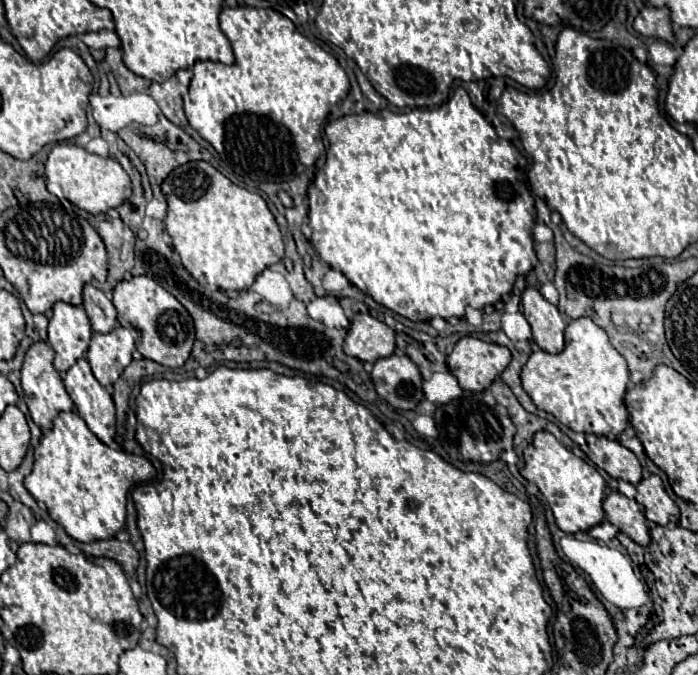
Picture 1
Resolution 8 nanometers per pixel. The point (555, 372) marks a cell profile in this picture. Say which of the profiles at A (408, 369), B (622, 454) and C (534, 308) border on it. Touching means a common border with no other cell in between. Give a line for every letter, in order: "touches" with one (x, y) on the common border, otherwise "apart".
A: apart
B: touches (602, 434)
C: touches (556, 352)

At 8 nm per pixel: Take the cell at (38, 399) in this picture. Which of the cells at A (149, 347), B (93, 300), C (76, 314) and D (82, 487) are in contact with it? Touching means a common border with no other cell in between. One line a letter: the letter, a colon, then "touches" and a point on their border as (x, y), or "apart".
A: apart
B: apart
C: touches (53, 358)
D: touches (54, 418)

